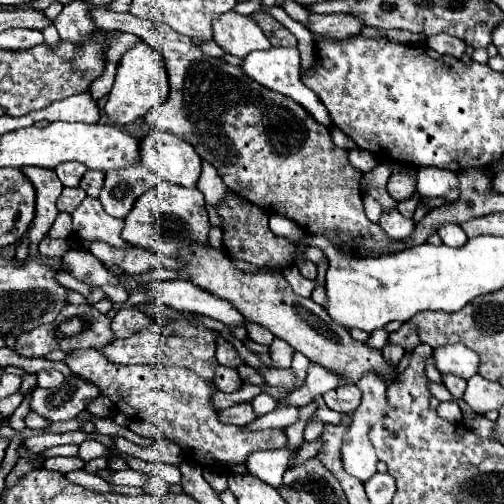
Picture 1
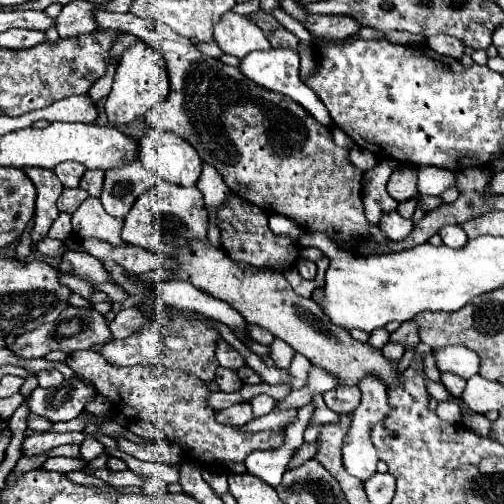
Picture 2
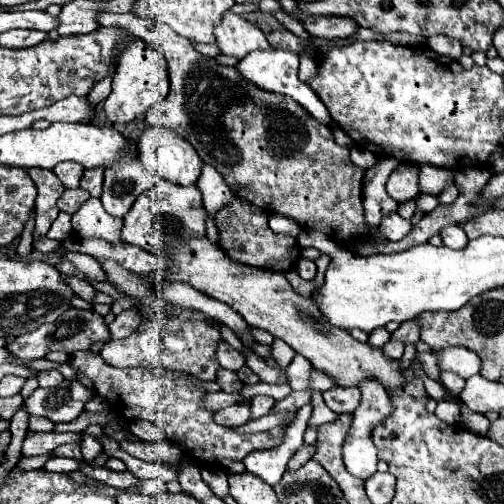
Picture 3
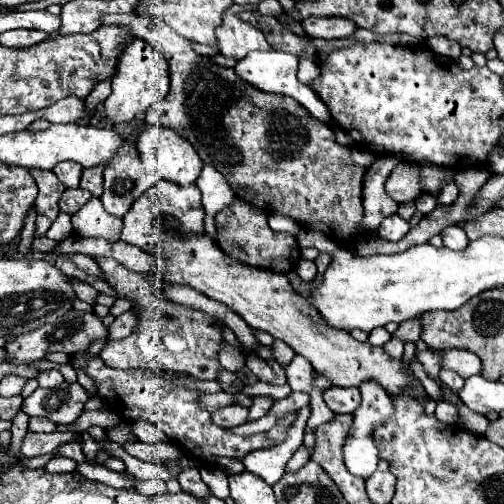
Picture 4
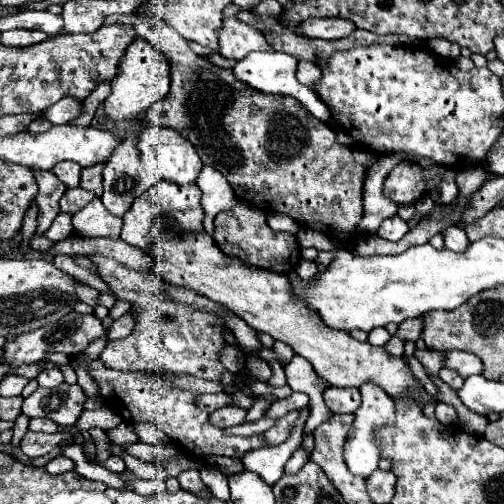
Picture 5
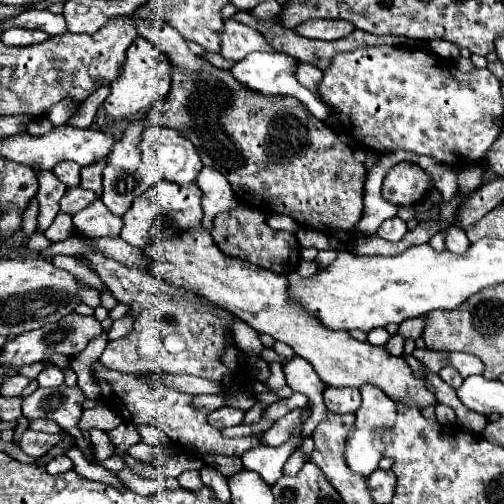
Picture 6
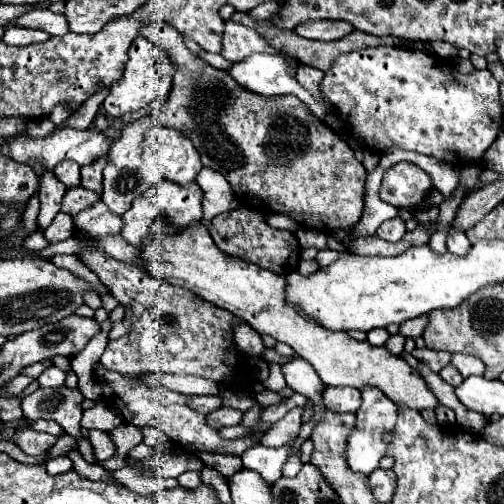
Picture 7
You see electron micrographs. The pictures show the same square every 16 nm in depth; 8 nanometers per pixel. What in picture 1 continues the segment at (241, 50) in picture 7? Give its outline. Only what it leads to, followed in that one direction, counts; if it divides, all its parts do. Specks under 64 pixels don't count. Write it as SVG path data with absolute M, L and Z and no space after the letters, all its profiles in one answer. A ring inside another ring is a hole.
M238 12L220 14L214 22L214 40L234 56L248 56L254 50L268 50L270 42L264 36L262 28L254 22L252 16L244 16Z

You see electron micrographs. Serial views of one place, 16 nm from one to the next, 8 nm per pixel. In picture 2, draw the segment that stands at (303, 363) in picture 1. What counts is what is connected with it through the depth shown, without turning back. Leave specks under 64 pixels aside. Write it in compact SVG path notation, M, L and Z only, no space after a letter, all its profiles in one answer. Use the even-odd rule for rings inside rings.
M294 354L294 360L288 368L294 374L294 388L302 388L304 380L308 376L308 368L310 368L310 360L306 360L306 356L302 356L302 354Z

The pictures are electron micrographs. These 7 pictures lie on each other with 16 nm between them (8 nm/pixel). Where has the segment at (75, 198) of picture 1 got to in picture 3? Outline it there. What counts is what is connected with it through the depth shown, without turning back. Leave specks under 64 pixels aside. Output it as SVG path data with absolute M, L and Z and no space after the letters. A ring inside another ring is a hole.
M74 188L74 190L64 190L62 192L62 196L60 196L60 200L58 200L58 208L62 210L62 212L68 212L68 214L74 214L78 208L80 208L80 204L84 202L84 200L88 200L90 198L90 194L88 192L84 192L82 188Z

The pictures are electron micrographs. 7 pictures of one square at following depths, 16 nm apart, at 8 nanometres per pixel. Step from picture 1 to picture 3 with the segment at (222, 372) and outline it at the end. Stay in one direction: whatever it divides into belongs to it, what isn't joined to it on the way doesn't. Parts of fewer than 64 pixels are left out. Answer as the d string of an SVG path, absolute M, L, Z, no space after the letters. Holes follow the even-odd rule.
M220 368L220 370L218 370L216 382L218 382L220 390L224 390L224 392L240 392L240 388L244 386L244 384L240 382L240 378L236 376L236 372L226 370L226 368Z

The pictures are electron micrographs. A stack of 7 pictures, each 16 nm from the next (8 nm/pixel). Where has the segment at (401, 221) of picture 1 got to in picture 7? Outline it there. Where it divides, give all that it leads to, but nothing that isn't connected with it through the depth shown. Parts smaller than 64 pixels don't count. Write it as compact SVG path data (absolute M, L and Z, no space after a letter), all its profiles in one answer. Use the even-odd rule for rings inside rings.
M402 218L386 220L386 222L376 230L376 236L382 238L382 240L388 240L388 242L398 242L404 234L406 234L406 224L404 224Z

